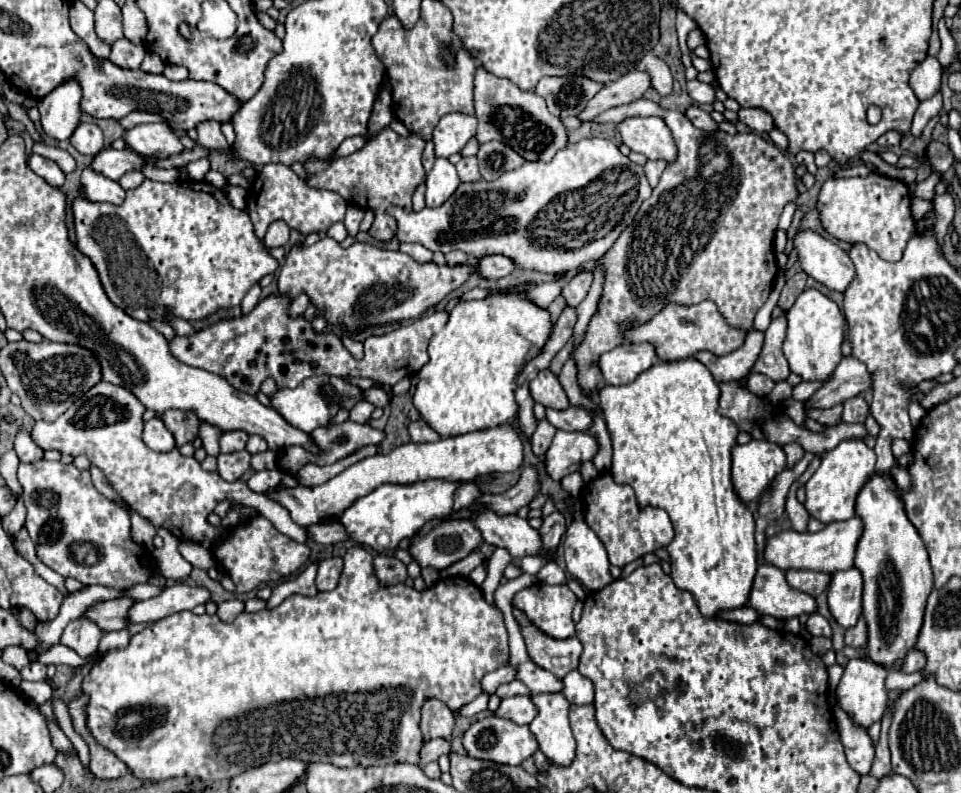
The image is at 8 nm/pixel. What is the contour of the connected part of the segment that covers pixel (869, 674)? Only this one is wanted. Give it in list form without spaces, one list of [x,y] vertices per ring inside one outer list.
[[[868,657],[864,659],[850,659],[844,675],[838,683],[838,701],[844,711],[862,727],[870,727],[874,721],[880,721],[886,707],[888,707],[888,689],[886,689],[886,677],[888,677],[888,667],[870,661]]]

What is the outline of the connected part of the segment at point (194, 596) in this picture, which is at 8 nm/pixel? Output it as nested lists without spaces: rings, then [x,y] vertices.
[[[178,583],[174,587],[166,587],[160,595],[146,599],[146,601],[134,601],[128,609],[128,623],[154,623],[158,619],[164,619],[168,615],[174,615],[184,609],[194,609],[200,603],[206,603],[210,599],[208,589],[204,587],[190,587],[184,583]]]

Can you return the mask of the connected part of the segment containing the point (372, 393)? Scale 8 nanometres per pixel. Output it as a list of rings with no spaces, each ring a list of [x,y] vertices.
[[[372,387],[372,389],[366,389],[366,401],[370,401],[376,407],[386,407],[390,405],[390,395],[384,389]]]

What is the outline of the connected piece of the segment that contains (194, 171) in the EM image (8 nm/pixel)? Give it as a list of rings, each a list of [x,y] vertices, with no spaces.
[[[198,159],[198,161],[190,161],[184,165],[184,171],[188,173],[190,179],[194,181],[202,181],[204,179],[204,173],[210,169],[210,163],[208,159]]]

